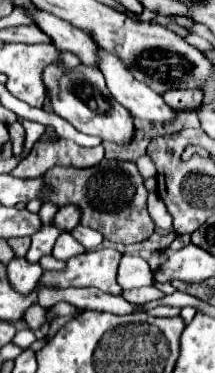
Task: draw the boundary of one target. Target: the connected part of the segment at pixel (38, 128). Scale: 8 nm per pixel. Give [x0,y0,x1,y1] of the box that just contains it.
[22,121,45,149]

